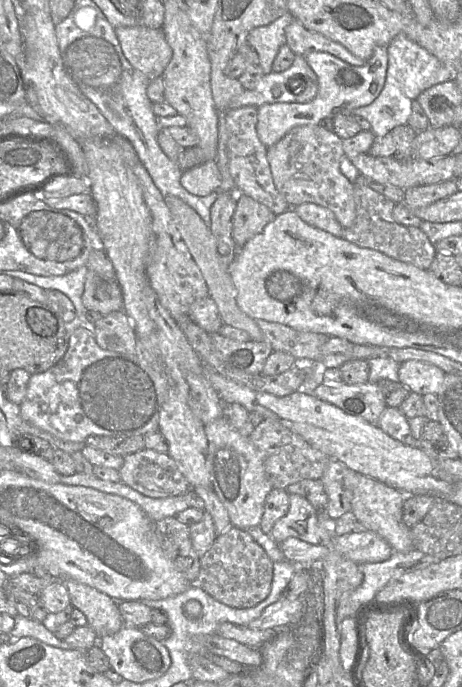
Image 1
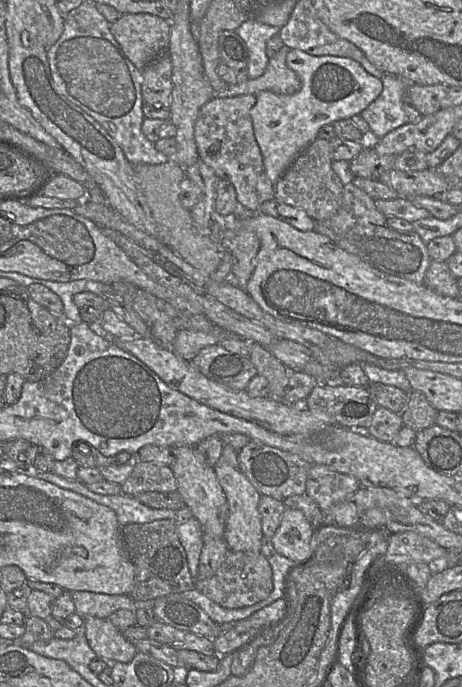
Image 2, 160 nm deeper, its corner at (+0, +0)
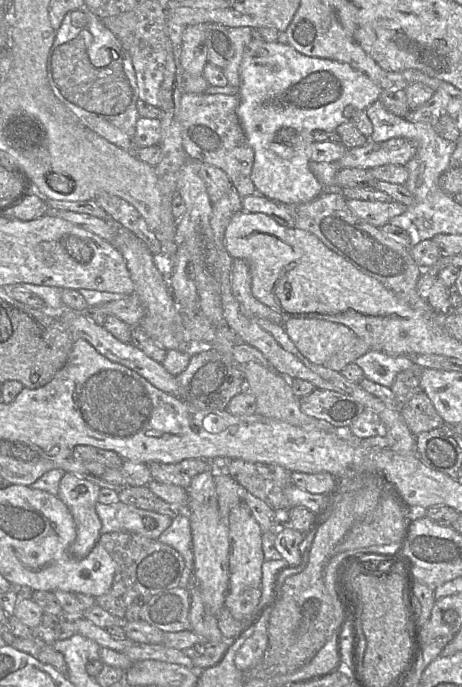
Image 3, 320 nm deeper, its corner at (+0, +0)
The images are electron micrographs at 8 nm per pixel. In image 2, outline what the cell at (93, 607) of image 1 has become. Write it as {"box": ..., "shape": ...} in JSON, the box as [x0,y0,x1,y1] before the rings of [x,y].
{"box":[84,617,137,666],"shape":[[[87,617],[84,630],[89,646],[107,662],[107,666],[113,661],[128,663],[137,653],[134,644],[108,618]]]}

